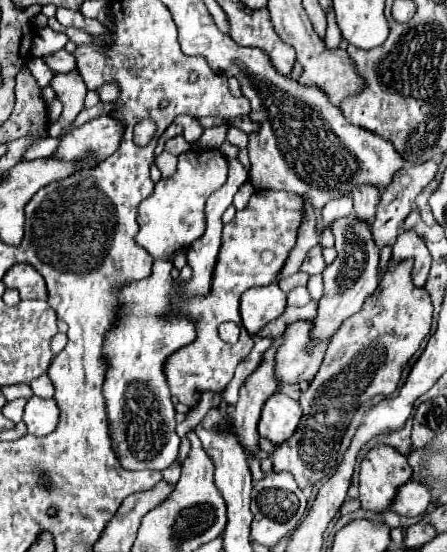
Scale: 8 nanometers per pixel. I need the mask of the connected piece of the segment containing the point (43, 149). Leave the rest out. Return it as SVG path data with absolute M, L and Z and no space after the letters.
M46 137L46 139L42 139L42 141L36 141L36 143L32 143L32 145L26 149L26 153L24 153L22 159L30 159L30 161L34 161L34 157L46 157L46 155L52 155L52 153L56 151L58 141L60 141L60 139L52 139L52 137Z

